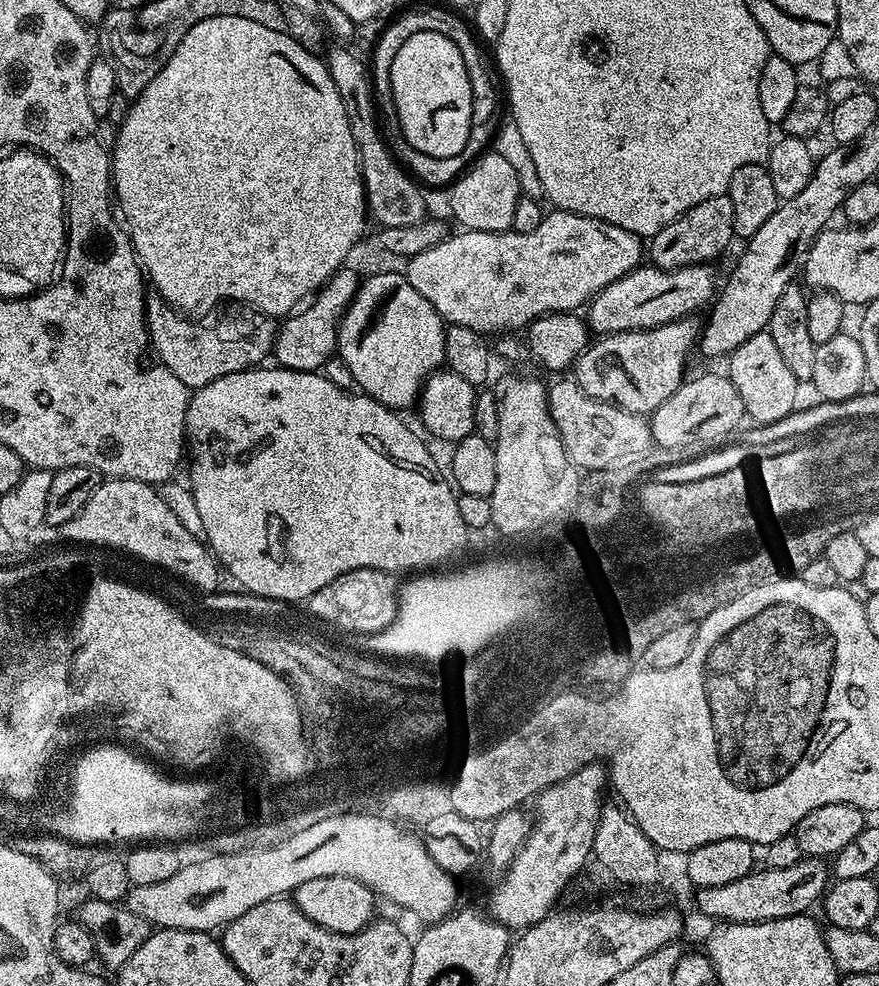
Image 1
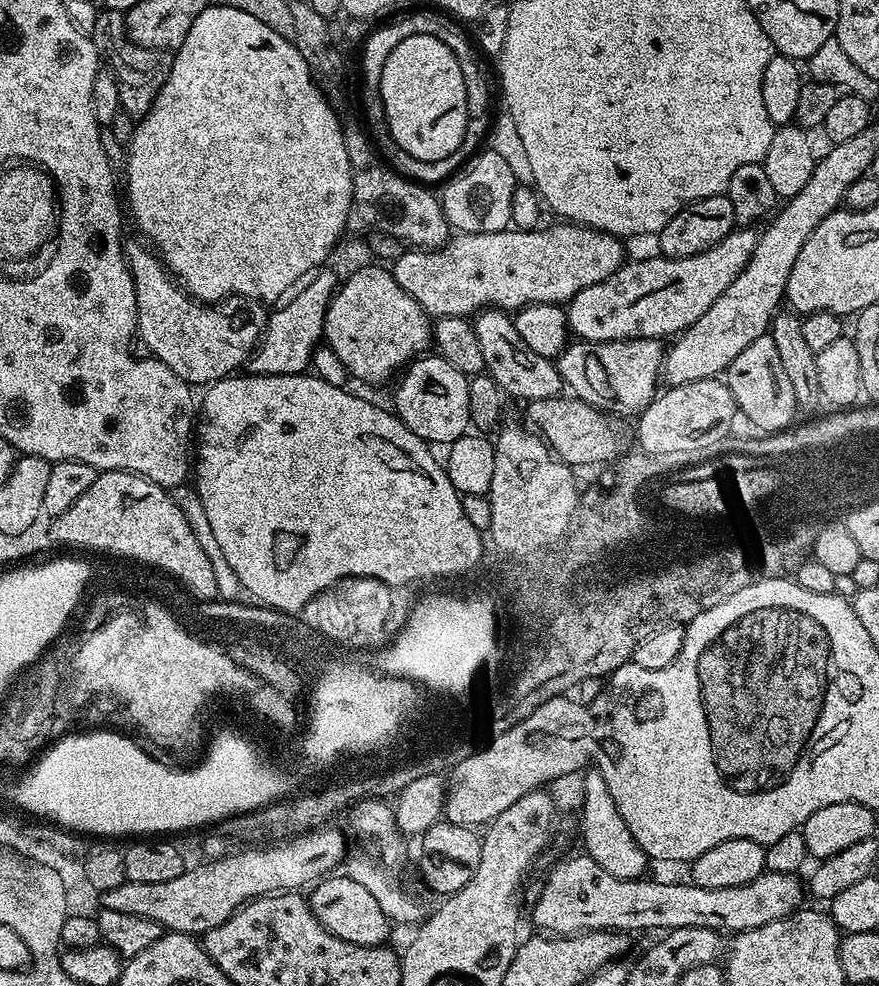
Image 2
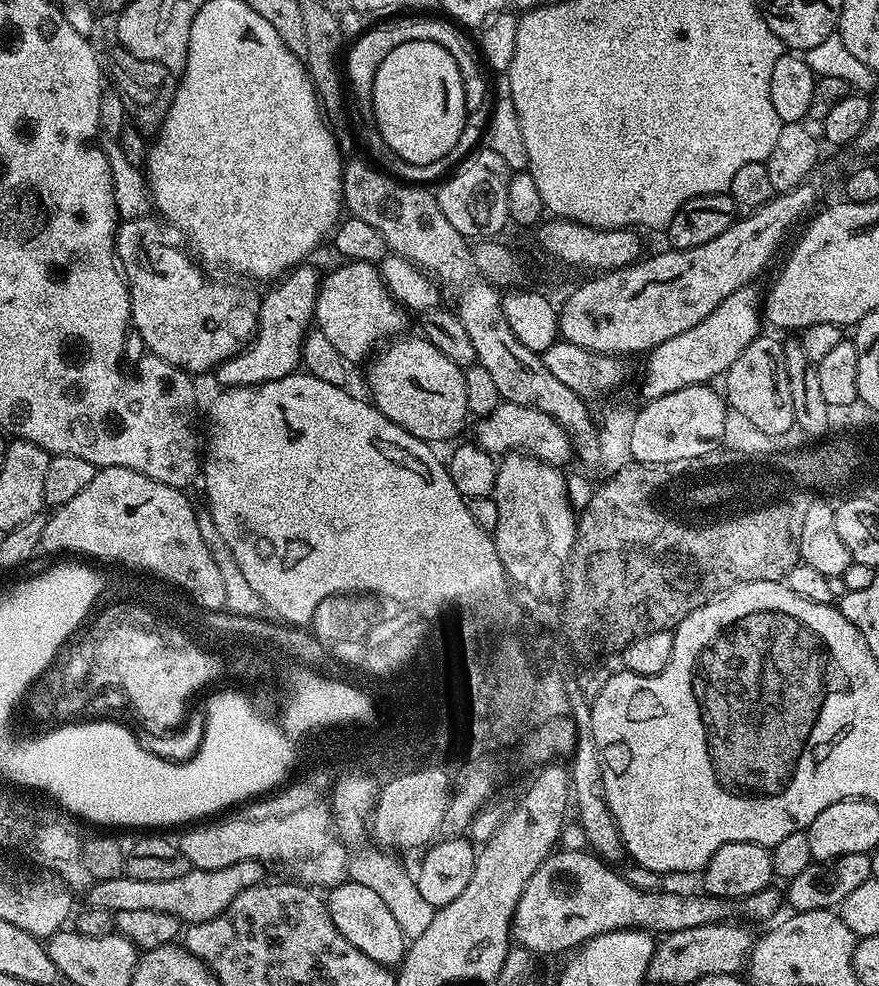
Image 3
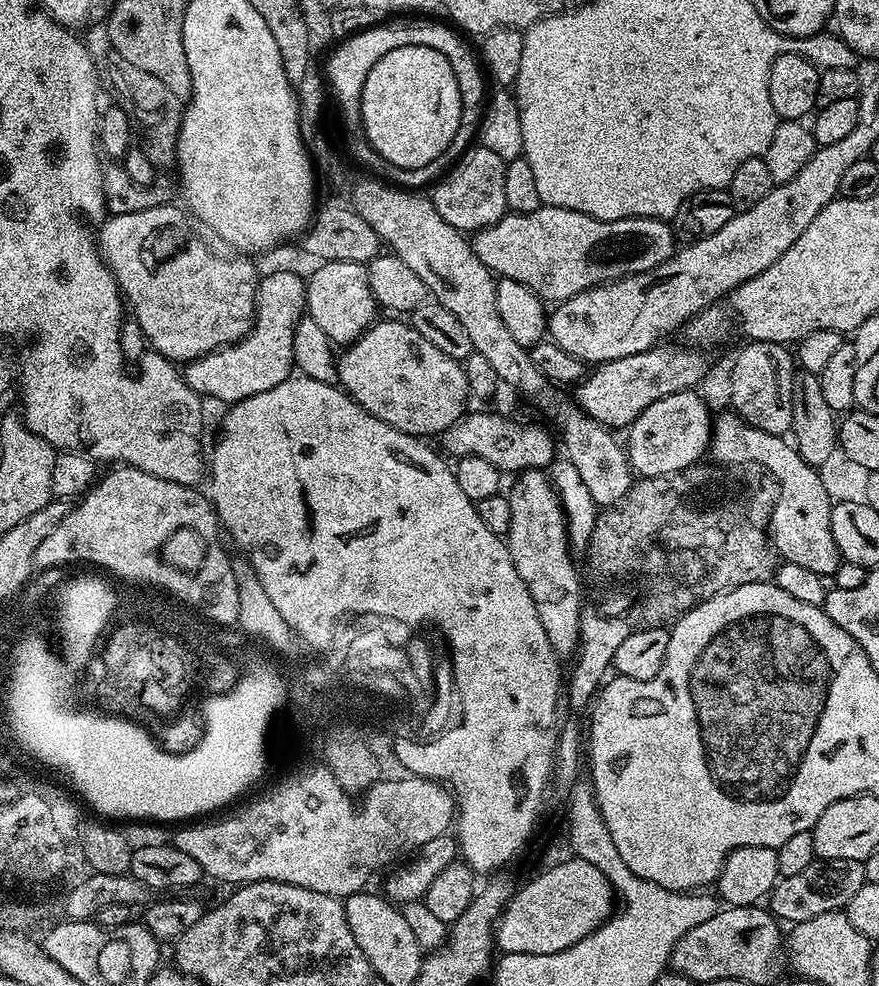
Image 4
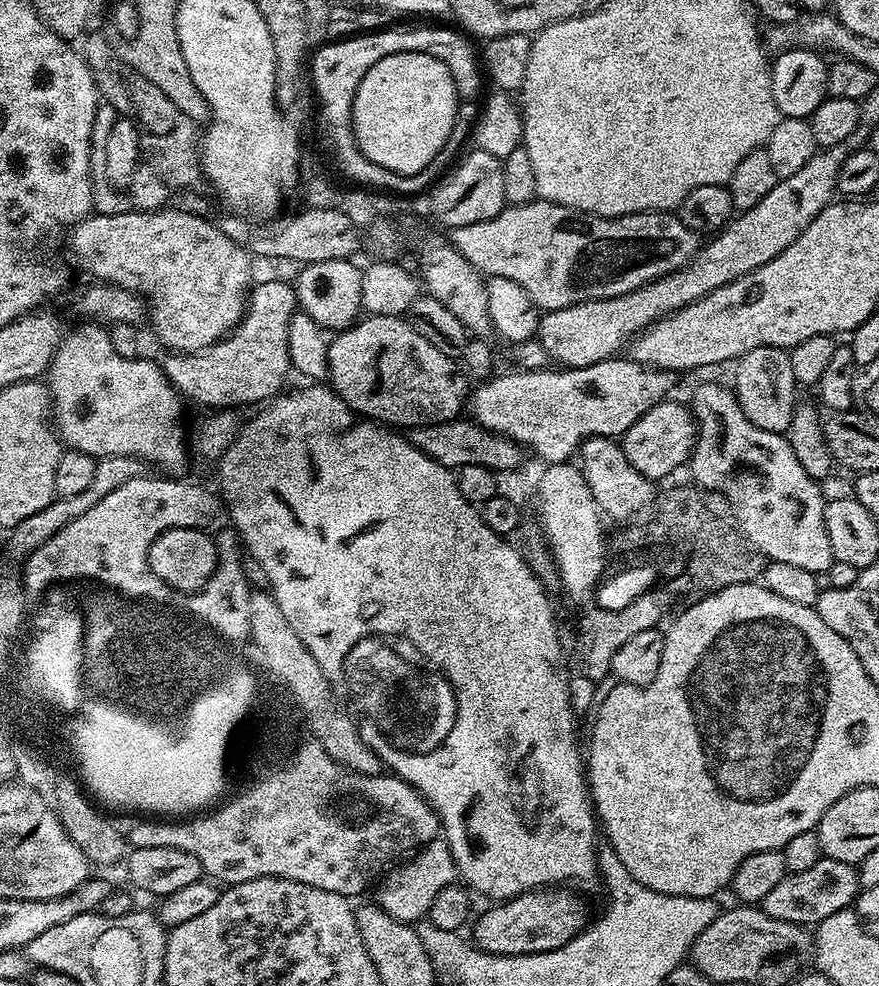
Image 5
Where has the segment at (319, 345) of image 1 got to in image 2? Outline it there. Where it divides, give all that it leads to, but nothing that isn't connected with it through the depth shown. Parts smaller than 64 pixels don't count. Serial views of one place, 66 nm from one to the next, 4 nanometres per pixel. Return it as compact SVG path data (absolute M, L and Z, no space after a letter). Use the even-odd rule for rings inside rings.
M324 266L295 293L297 296L293 300L285 299L279 305L281 308L267 317L264 334L246 365L247 371L258 376L299 376L307 373L312 363L312 353L324 335L326 310L337 287L338 278Z

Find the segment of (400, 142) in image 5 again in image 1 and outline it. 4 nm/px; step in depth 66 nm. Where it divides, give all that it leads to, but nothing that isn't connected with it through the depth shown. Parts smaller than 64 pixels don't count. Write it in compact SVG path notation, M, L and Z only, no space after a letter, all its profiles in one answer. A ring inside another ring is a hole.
M419 32L402 42L398 54L394 54L394 62L390 62L390 90L400 132L410 146L431 152L434 158L452 158L466 145L474 123L470 78L466 74L466 62L462 62L462 54L458 54L458 46L454 46L446 34Z

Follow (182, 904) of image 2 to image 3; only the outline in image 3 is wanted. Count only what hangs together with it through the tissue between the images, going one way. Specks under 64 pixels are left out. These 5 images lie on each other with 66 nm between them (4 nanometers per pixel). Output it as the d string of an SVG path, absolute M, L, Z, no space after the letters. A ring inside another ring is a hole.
M247 860L246 862L238 862L234 866L226 866L222 870L210 870L209 872L201 868L192 868L186 874L182 874L182 878L170 878L166 882L142 882L142 878L130 878L125 874L118 878L95 881L87 889L89 892L86 904L87 907L101 908L113 914L122 910L158 910L162 914L174 914L185 925L191 926L201 924L218 914L222 914L222 910L226 910L226 906L230 906L230 902L234 902L234 898L238 898L238 894L242 890L261 883L265 879L264 872L266 872L265 865L261 864L260 861Z

